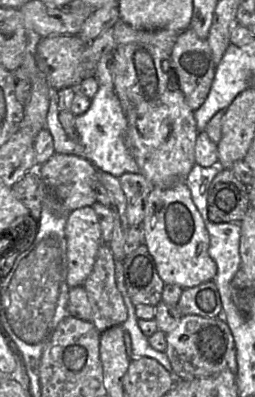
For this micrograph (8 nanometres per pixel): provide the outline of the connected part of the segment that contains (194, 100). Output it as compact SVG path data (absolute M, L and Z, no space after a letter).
M187 28L178 34L169 59L178 89L191 110L196 110L205 101L215 75L216 65L208 42Z

